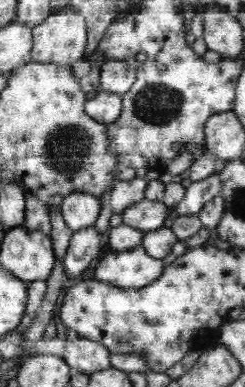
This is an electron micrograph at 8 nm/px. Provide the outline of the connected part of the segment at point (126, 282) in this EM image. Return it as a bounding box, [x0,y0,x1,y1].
[94,244,164,289]

